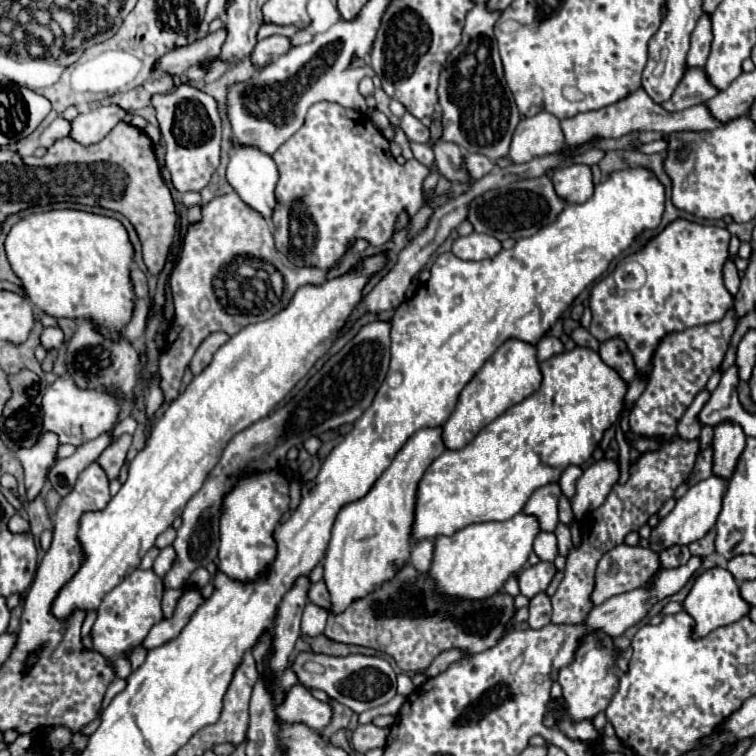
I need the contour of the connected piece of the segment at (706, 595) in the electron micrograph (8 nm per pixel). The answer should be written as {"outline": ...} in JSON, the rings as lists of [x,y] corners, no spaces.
{"outline":[[[711,568],[711,570],[705,570],[701,576],[695,578],[693,588],[689,590],[687,598],[683,600],[683,610],[695,620],[693,638],[703,638],[709,632],[713,632],[715,628],[727,626],[727,624],[743,618],[749,612],[749,606],[739,596],[739,588],[737,588],[737,582],[731,576],[731,572],[723,570],[723,568]]]}

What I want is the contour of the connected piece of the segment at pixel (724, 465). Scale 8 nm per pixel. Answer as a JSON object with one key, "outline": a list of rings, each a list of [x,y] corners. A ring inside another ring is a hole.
{"outline":[[[719,424],[713,436],[713,476],[729,480],[745,448],[745,434],[735,424]]]}

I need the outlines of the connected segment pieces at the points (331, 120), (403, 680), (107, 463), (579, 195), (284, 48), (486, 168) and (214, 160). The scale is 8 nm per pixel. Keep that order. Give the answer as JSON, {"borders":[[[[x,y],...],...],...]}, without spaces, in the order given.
{"borders":[[[[317,102],[309,108],[307,112],[307,118],[305,118],[305,124],[301,126],[301,130],[289,138],[275,154],[273,154],[273,160],[279,168],[279,182],[277,182],[277,188],[275,188],[275,198],[277,198],[277,206],[273,210],[273,224],[275,224],[275,246],[277,250],[289,260],[293,262],[295,266],[315,266],[315,268],[331,268],[347,250],[349,242],[351,240],[367,240],[369,246],[375,246],[375,248],[381,248],[393,234],[395,230],[395,220],[397,220],[397,214],[401,210],[407,208],[409,214],[415,214],[419,210],[419,204],[421,204],[421,184],[423,180],[429,176],[429,168],[423,166],[419,160],[411,158],[407,160],[405,164],[397,164],[395,158],[391,156],[389,152],[389,140],[371,124],[371,120],[361,114],[361,112],[355,112],[355,110],[347,110],[347,108],[341,108],[339,104],[333,104],[333,102]]],[[[399,674],[397,676],[397,693],[408,696],[415,688],[411,678],[406,674]]],[[[123,434],[117,442],[113,442],[109,448],[105,448],[105,452],[101,452],[101,456],[97,458],[97,464],[101,464],[101,468],[105,470],[109,480],[119,478],[119,472],[125,464],[129,446],[131,446],[131,434]]],[[[571,164],[553,174],[555,192],[567,202],[577,204],[593,196],[591,168],[587,164]]],[[[271,36],[271,38],[265,38],[265,40],[257,42],[257,46],[251,54],[251,60],[257,66],[263,66],[263,64],[269,64],[269,62],[277,60],[285,52],[289,52],[289,48],[291,48],[291,40],[287,36]]],[[[467,154],[465,156],[465,164],[467,164],[467,170],[469,170],[471,178],[475,178],[475,180],[483,178],[485,174],[489,174],[495,168],[495,162],[489,160],[483,154]]],[[[181,84],[173,94],[155,94],[151,104],[157,110],[159,128],[167,144],[165,166],[171,172],[173,186],[179,192],[199,192],[203,186],[207,186],[219,166],[221,118],[217,112],[217,102],[209,94],[193,88],[191,84]]]]}

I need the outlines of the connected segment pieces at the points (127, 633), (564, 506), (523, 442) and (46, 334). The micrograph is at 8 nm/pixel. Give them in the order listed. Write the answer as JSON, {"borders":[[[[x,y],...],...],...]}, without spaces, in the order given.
{"borders":[[[[137,568],[103,598],[97,620],[91,628],[93,648],[113,662],[117,678],[127,678],[131,674],[131,664],[123,654],[139,646],[147,636],[149,628],[163,620],[161,596],[163,596],[163,580],[153,570]]],[[[561,496],[559,498],[559,522],[565,524],[565,526],[571,526],[573,520],[575,520],[575,516],[573,516],[573,510],[571,510],[571,502],[565,496]]],[[[583,346],[555,354],[553,358],[541,362],[541,374],[543,382],[537,392],[533,392],[521,404],[515,404],[503,416],[487,424],[463,450],[445,450],[427,468],[417,488],[413,524],[415,540],[451,536],[453,532],[475,522],[509,520],[523,510],[529,496],[537,488],[559,482],[565,468],[581,466],[591,458],[593,450],[603,440],[605,430],[609,430],[623,412],[627,382],[615,368],[607,366],[601,360],[599,352]]],[[[45,328],[43,334],[41,334],[41,346],[43,348],[55,348],[64,341],[64,334],[61,332],[61,328]]]]}

